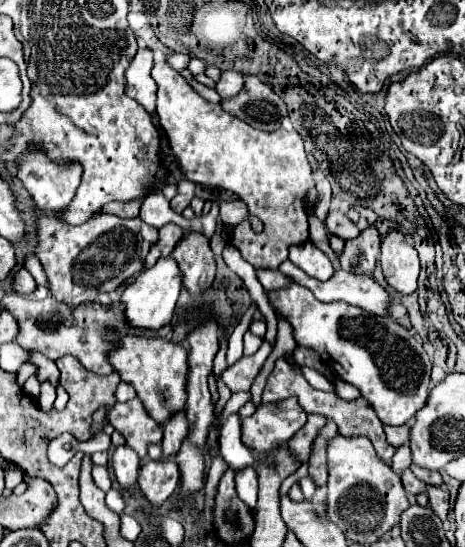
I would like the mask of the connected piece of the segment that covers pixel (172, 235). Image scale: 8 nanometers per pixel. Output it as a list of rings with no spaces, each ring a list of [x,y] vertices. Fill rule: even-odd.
[[[166,223],[164,227],[160,227],[158,241],[156,241],[156,245],[152,245],[152,249],[146,257],[146,267],[152,267],[158,261],[158,257],[168,257],[180,237],[182,237],[182,227],[178,227],[176,223]]]

